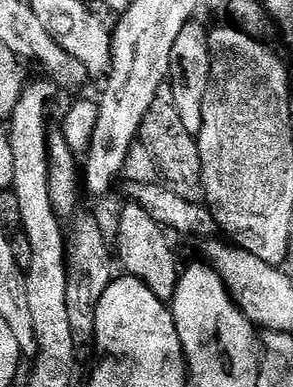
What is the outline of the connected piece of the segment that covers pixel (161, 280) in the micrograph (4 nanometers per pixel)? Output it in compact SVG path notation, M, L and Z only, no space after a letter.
M126 203L122 214L118 217L117 260L119 262L122 260L122 265L126 268L123 270L129 276L140 279L140 283L144 283L144 287L148 287L148 291L152 291L152 295L156 295L156 299L167 303L173 302L180 276L178 257L174 254L169 239L171 240L167 230L163 229L160 223L156 223L156 219L152 219L152 215L148 215L148 211L144 211L144 207Z

